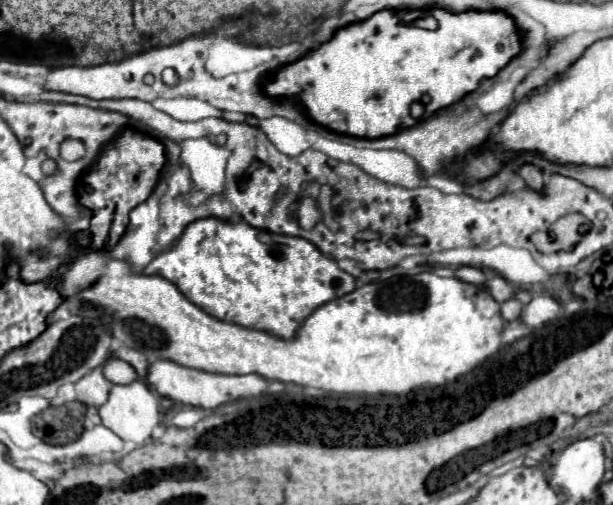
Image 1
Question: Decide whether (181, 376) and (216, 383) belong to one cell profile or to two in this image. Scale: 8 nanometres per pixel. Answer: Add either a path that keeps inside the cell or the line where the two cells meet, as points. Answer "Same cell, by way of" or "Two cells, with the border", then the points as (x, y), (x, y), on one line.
Same cell, by way of (197, 387)

